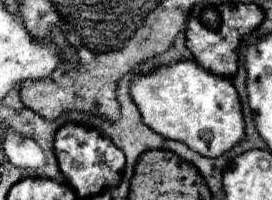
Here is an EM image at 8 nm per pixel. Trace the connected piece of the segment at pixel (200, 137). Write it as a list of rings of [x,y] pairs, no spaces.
[[[178,61],[168,67],[160,67],[150,75],[136,77],[130,85],[130,95],[142,113],[142,121],[162,135],[164,139],[174,139],[188,145],[202,157],[220,157],[230,151],[236,143],[244,139],[244,117],[240,107],[240,97],[230,79],[222,79],[198,67],[194,61]]]

